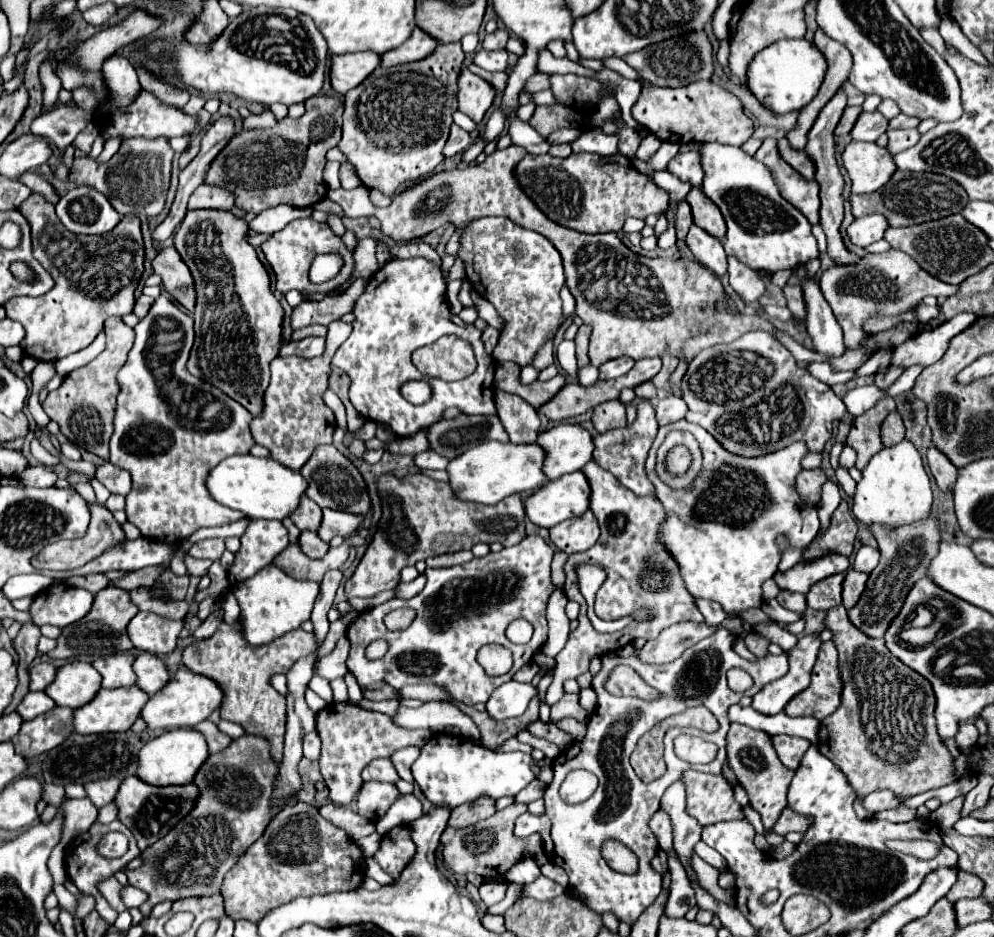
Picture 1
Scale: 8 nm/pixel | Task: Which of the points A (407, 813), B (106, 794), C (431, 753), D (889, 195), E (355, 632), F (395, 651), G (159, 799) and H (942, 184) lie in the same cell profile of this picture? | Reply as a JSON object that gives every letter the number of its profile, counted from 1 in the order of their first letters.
{"A":1,"B":2,"C":3,"D":4,"E":5,"F":5,"G":6,"H":4}

